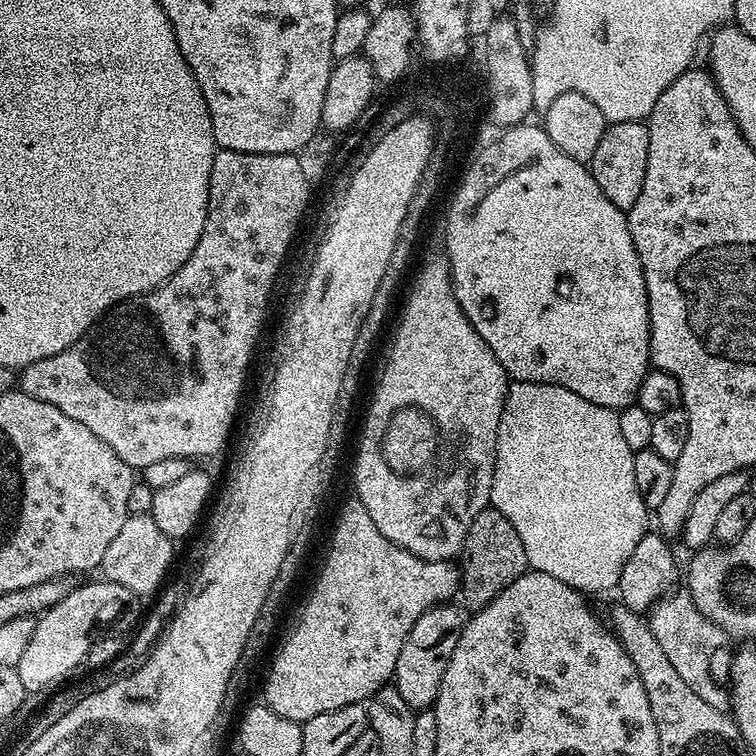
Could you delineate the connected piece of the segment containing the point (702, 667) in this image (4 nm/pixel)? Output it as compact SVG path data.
M673 590L668 595L662 597L655 606L650 609L647 617L650 630L654 638L658 638L662 651L670 657L670 666L678 670L679 676L686 681L686 686L698 694L698 698L703 698L710 702L718 710L728 712L730 708L730 688L729 681L732 679L732 658L733 649L728 649L730 637L727 636L720 627L694 602L694 598L687 590Z

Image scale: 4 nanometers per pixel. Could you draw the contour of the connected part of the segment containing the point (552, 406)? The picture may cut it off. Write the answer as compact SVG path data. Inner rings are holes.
M512 382L508 385L508 397L504 400L504 409L498 430L496 443L496 465L490 490L491 507L497 508L518 530L518 538L522 538L522 546L526 546L526 558L531 571L550 574L550 578L558 578L558 582L566 582L566 586L577 588L579 592L608 592L620 583L622 566L626 566L626 558L634 554L634 546L643 538L650 528L650 509L642 502L642 494L638 494L638 486L634 486L634 448L628 445L624 437L624 428L615 411L597 404L586 402L574 390L566 390L557 384L531 384L530 382Z

